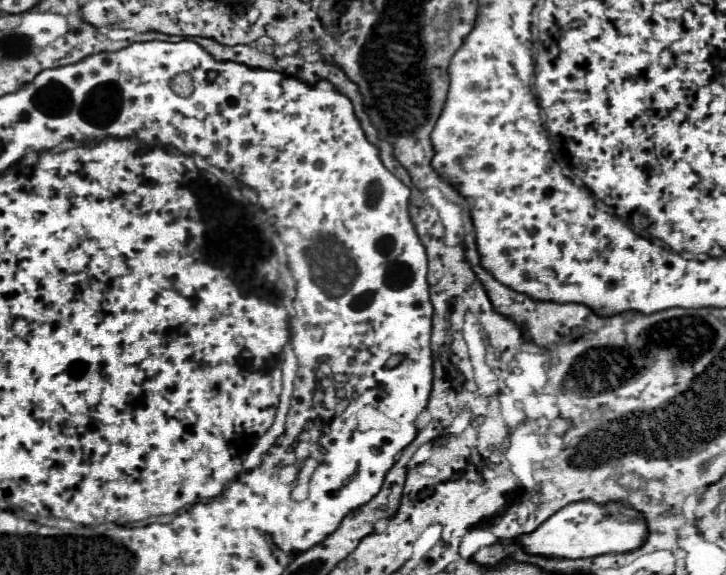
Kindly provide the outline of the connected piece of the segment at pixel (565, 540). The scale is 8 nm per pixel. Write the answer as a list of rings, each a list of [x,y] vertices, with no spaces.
[[[574,502],[558,510],[546,522],[542,522],[534,532],[522,534],[516,542],[526,554],[546,556],[546,558],[588,558],[608,552],[630,552],[642,546],[646,538],[646,524],[640,512],[630,510],[620,504],[598,506],[592,502]]]

